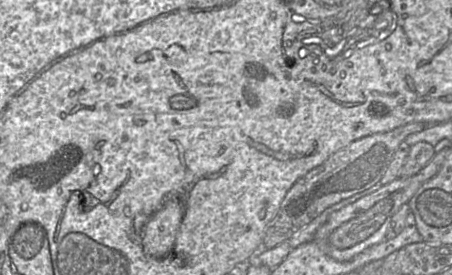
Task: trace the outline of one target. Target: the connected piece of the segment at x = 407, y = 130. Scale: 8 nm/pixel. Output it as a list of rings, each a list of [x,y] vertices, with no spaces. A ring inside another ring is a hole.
[[[413,122],[391,131],[365,136],[353,141],[310,170],[298,179],[285,195],[277,214],[266,227],[262,248],[271,249],[287,241],[297,230],[308,225],[330,206],[378,183],[399,145],[406,137],[422,131],[428,125],[433,124]]]

